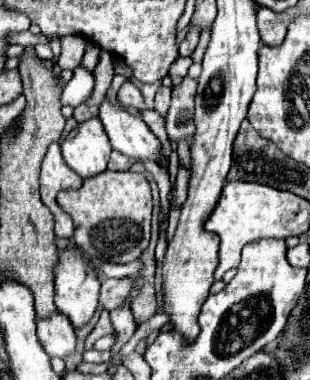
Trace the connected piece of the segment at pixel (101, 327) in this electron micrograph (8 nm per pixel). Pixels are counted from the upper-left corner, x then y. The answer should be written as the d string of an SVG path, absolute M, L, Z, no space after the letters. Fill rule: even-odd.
M102 310L98 322L94 327L94 331L88 335L88 339L86 339L86 350L93 348L95 341L103 335L116 337L116 331L114 331L114 327L112 327L110 314L107 310Z

